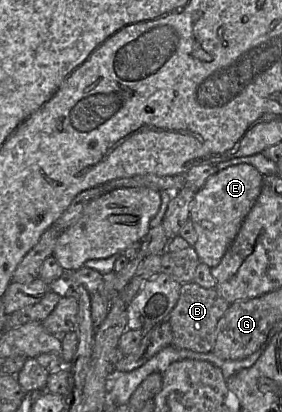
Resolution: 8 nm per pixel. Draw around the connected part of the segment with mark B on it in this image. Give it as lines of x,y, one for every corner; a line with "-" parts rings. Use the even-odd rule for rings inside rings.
193,281
181,284
179,299
167,318
173,333
170,346
201,353
211,352
216,342
218,321
229,305
215,288
203,288

